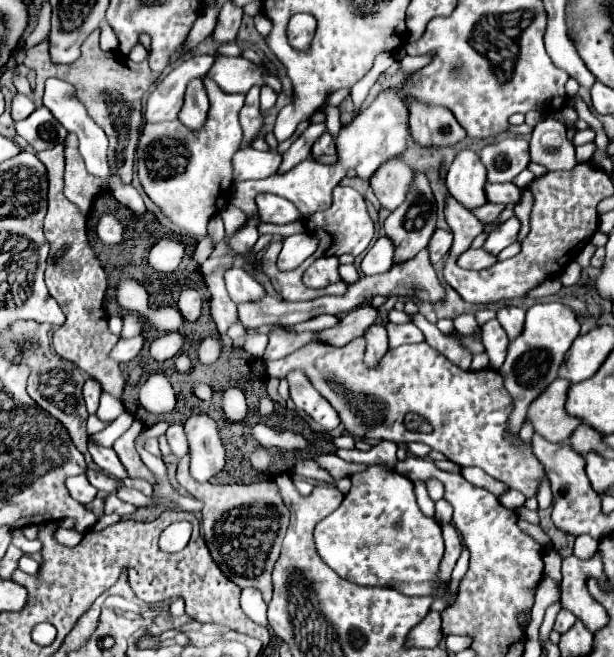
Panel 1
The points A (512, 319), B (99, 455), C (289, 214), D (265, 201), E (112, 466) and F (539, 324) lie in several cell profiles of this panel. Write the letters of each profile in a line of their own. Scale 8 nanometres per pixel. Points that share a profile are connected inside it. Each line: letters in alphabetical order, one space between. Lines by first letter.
A
B E
C D
F

